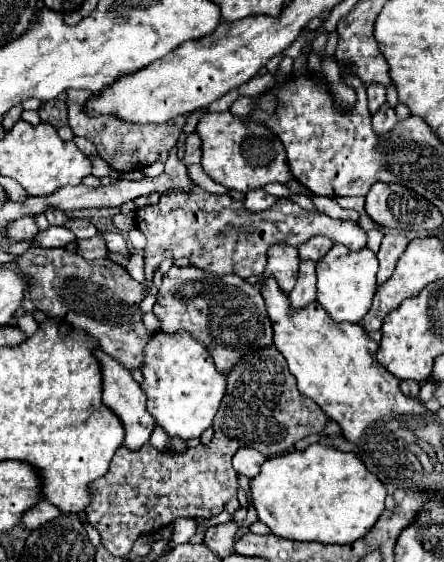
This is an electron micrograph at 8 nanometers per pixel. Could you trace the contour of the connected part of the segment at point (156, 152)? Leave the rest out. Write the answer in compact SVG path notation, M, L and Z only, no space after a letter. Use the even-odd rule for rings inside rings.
M84 89L66 91L68 125L76 135L90 139L96 145L98 155L114 171L128 173L128 171L136 171L140 167L152 165L154 161L166 161L166 155L172 151L172 147L176 145L176 141L178 141L178 137L182 133L182 125L186 123L186 117L178 117L178 119L174 119L170 123L164 123L162 127L140 125L140 123L118 123L118 119L110 119L110 115L94 115L94 119L90 119L90 115L86 115L86 111L82 111L82 103L90 95L96 95L96 93L84 91Z

